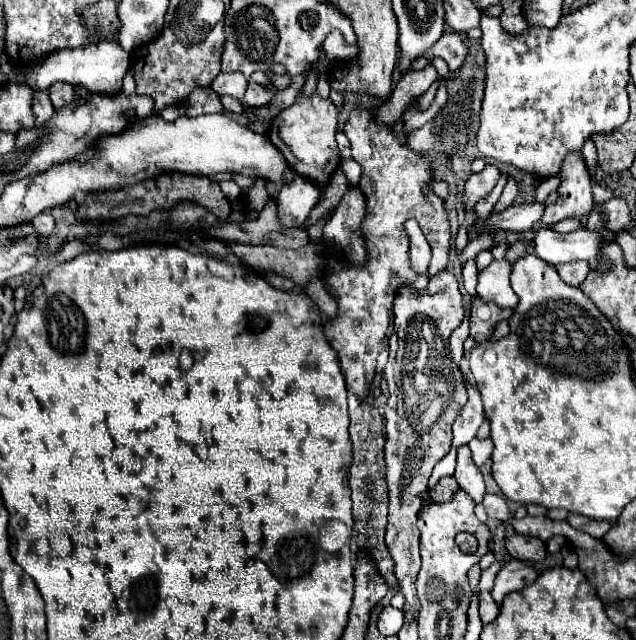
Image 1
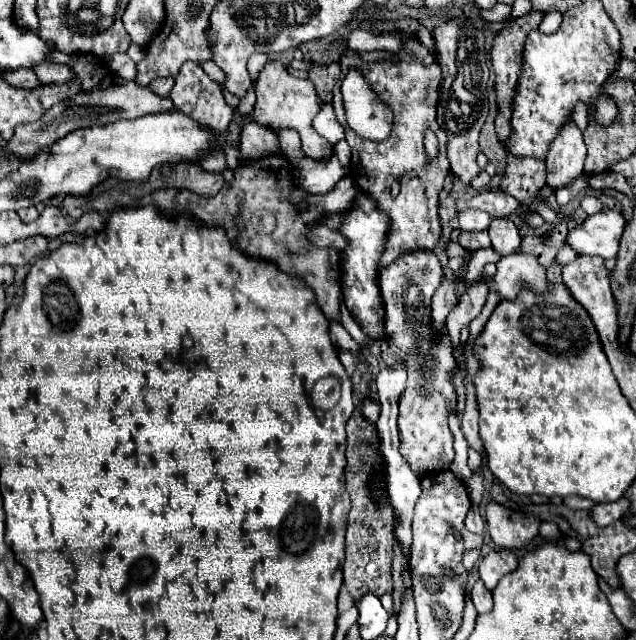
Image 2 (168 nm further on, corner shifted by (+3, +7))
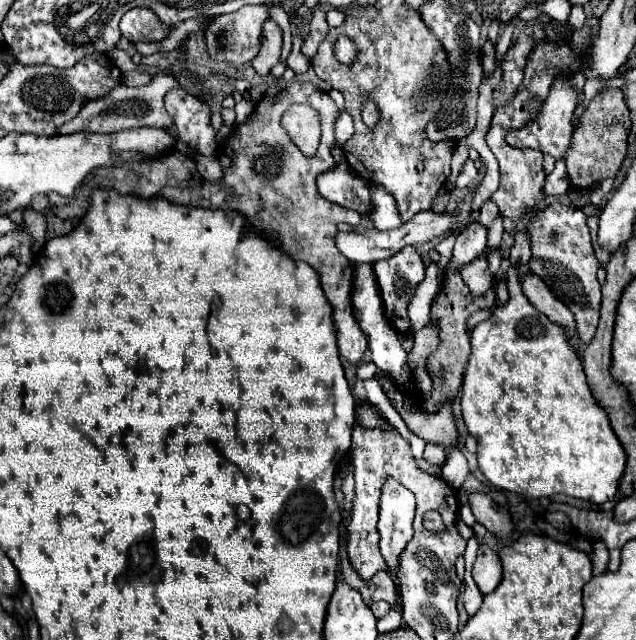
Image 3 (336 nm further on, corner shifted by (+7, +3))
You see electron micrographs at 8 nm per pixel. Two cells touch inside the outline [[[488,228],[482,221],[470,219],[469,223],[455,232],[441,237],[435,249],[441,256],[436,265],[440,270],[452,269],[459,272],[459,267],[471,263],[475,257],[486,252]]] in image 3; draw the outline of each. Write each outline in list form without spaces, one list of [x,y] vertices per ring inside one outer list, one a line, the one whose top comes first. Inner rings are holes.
[[[470,219],[469,223],[456,231],[456,241],[452,252],[452,258],[446,269],[459,272],[459,267],[471,263],[475,257],[486,252],[488,228],[482,221]]]
[[[449,232],[441,237],[440,241],[441,242],[437,243],[436,247],[433,248],[441,256],[441,259],[437,261],[436,265],[440,270],[446,270],[452,258],[454,243],[456,241],[456,233]]]

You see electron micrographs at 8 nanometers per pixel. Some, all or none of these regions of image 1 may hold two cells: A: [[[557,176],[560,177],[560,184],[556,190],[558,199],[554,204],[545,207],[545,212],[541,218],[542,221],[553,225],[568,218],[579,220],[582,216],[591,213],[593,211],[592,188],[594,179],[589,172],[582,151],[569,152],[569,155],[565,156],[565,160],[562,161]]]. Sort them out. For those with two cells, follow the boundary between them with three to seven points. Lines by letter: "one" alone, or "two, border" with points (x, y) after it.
A: one

